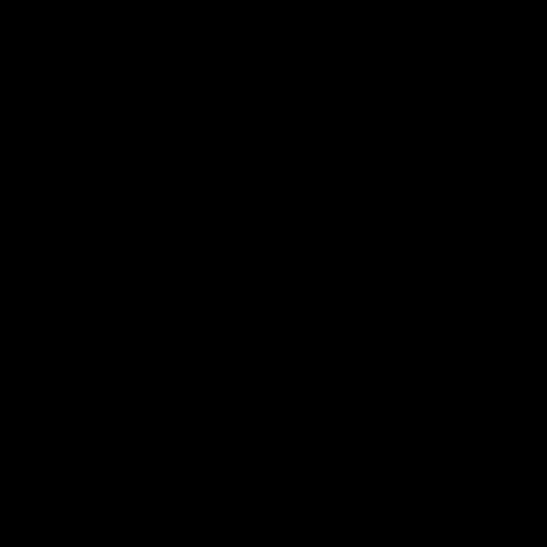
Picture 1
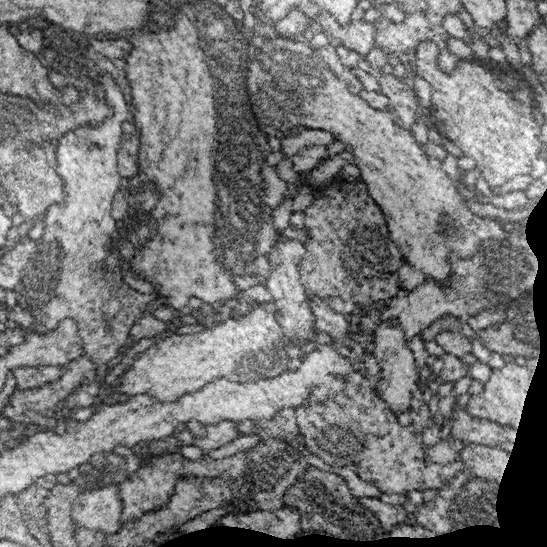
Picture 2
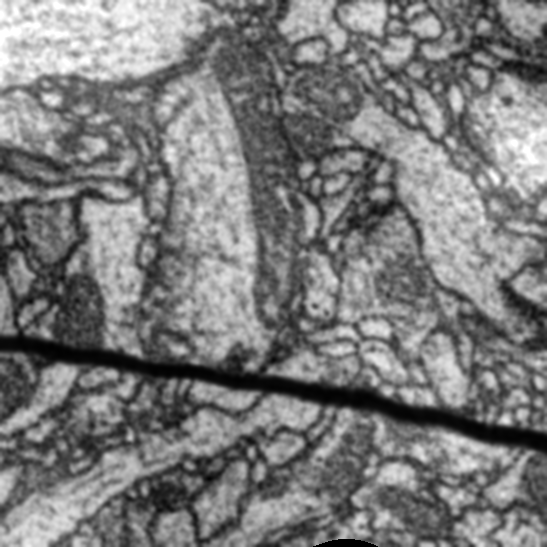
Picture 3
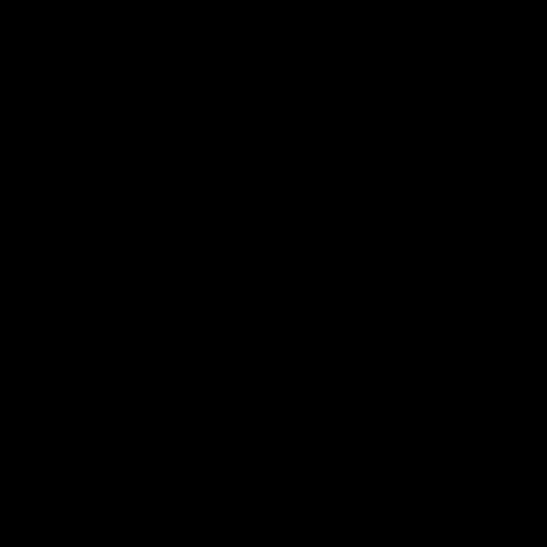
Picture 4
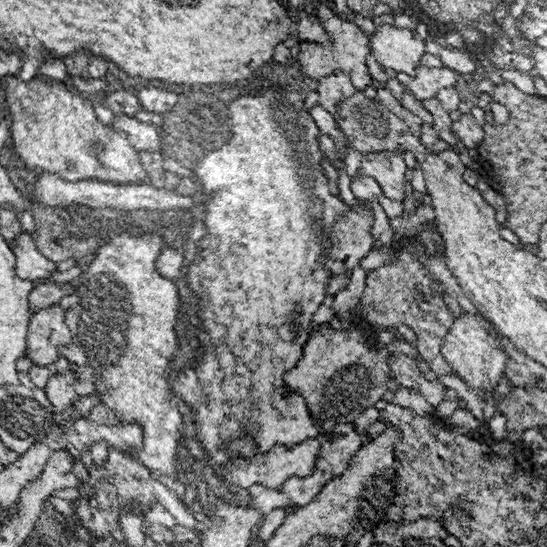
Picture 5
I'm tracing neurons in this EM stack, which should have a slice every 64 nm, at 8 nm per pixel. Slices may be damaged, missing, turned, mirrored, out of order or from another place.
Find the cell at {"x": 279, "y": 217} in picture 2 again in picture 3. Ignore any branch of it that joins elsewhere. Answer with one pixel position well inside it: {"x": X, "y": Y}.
{"x": 333, "y": 208}

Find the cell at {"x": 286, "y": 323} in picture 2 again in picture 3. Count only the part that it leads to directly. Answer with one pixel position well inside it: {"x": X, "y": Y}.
{"x": 321, "y": 284}

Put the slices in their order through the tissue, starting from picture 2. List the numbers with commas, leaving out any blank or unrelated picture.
2, 3, 5

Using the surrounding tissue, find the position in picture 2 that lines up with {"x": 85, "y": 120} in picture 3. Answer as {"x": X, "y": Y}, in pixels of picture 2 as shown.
{"x": 62, "y": 67}

